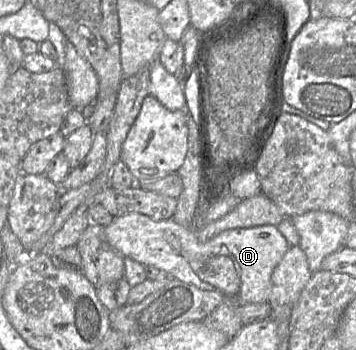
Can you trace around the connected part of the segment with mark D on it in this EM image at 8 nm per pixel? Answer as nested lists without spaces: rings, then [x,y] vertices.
[[[131,213],[122,217],[114,217],[113,221],[104,227],[104,235],[111,247],[124,258],[164,270],[174,278],[187,284],[193,284],[202,290],[220,293],[225,302],[237,302],[238,304],[268,302],[272,272],[290,247],[277,227],[262,225],[225,230],[207,242],[198,240],[196,228],[198,227],[193,224],[192,227],[181,226],[172,218],[155,221],[143,214]]]

